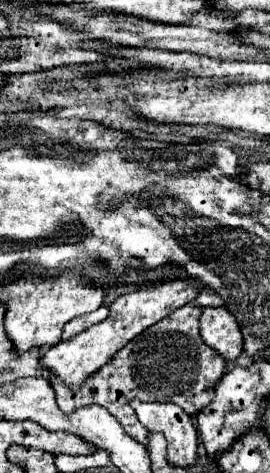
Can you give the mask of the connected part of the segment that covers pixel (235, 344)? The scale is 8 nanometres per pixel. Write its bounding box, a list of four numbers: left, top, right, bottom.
[200,306,244,362]

